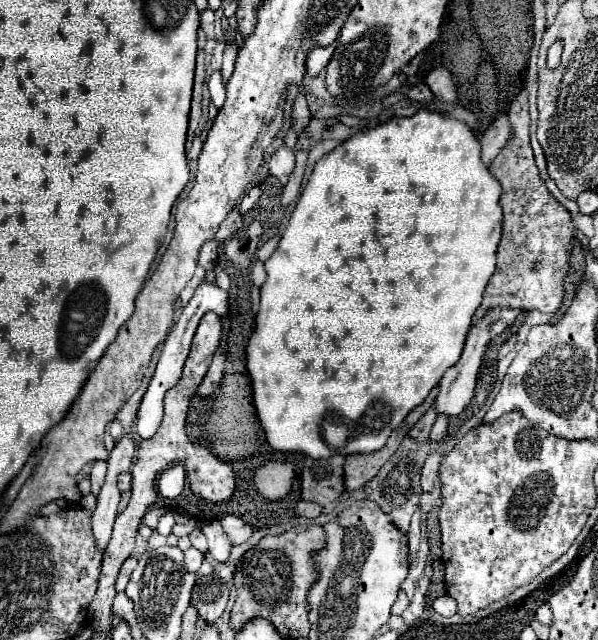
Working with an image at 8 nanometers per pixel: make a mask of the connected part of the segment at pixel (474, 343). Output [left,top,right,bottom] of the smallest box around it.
[436,311,492,417]

